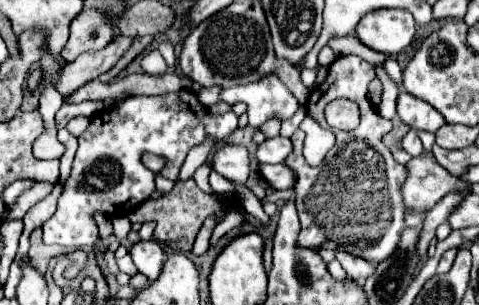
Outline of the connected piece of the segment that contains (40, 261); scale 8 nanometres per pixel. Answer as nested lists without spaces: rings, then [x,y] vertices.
[[[41,228],[33,230],[33,234],[31,234],[31,248],[29,248],[29,260],[33,260],[35,268],[39,268],[45,274],[49,260],[61,254],[65,254],[63,246],[45,246],[43,240],[41,240]]]

